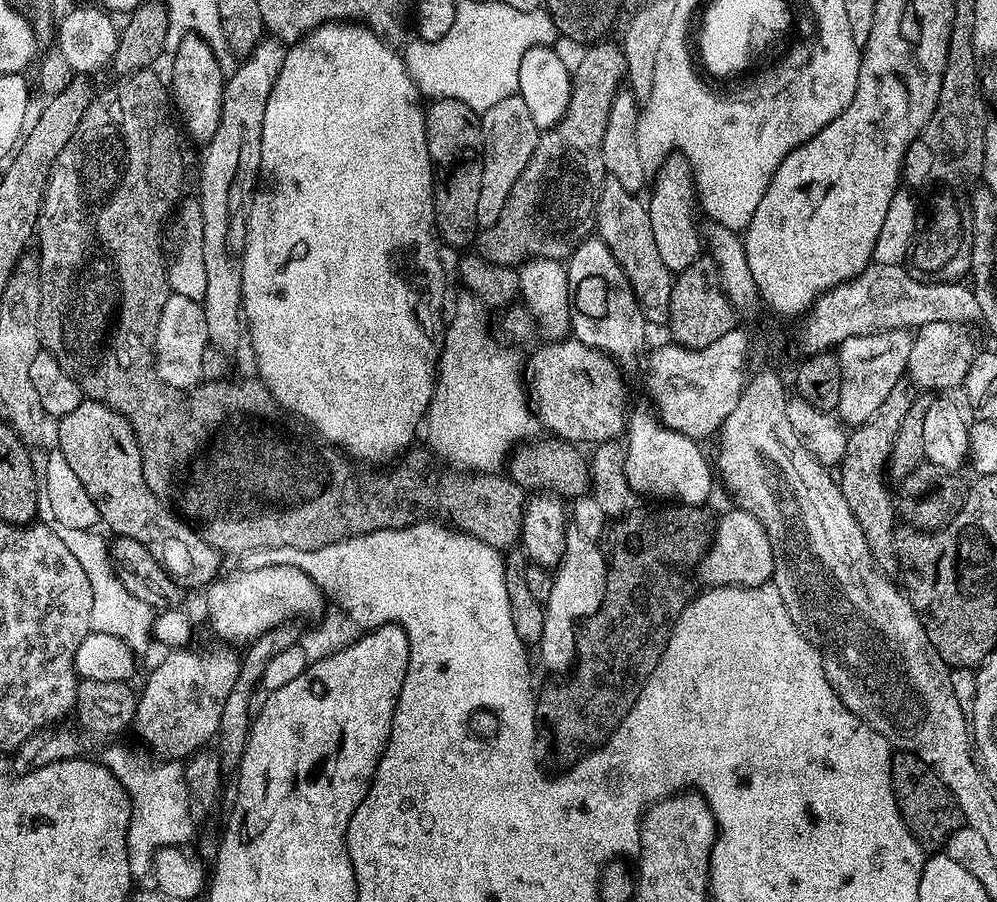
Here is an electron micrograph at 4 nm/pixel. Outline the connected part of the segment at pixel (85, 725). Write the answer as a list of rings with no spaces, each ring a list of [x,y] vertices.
[[[80,680],[76,686],[76,706],[74,709],[74,725],[65,723],[63,726],[53,726],[36,732],[26,738],[15,749],[11,771],[16,774],[33,772],[47,764],[59,760],[74,760],[84,758],[95,746],[96,740],[111,741],[119,732],[124,732],[133,727],[136,719],[137,689],[131,688],[131,683],[115,680],[114,682],[94,682],[93,680]]]

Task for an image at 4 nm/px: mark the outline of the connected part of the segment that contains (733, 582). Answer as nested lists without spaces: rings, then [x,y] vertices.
[[[729,507],[724,517],[717,519],[712,533],[712,544],[698,565],[698,573],[708,586],[731,586],[733,588],[758,588],[772,579],[774,554],[762,522],[746,510]]]

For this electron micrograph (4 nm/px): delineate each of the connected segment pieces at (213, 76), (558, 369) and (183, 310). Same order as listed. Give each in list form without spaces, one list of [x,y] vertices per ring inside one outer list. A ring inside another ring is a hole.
[[[185,36],[175,49],[177,52],[176,61],[172,64],[172,84],[170,80],[170,96],[174,101],[175,111],[183,127],[185,124],[189,134],[201,142],[214,138],[214,132],[218,130],[218,122],[222,118],[226,72],[220,69],[220,60],[212,53],[212,47],[202,36]]]
[[[574,338],[541,345],[526,360],[526,391],[541,425],[549,428],[553,437],[570,440],[577,446],[617,439],[626,428],[624,380],[616,369],[617,361]]]
[[[169,295],[166,306],[162,306],[162,318],[156,335],[156,369],[158,378],[166,386],[188,392],[202,384],[202,354],[210,347],[206,330],[206,314],[201,301]]]

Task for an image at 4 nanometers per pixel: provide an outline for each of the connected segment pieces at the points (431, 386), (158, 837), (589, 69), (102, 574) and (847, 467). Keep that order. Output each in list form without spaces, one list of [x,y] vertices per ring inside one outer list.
[[[329,22],[320,24],[307,36],[297,40],[284,53],[282,70],[278,70],[278,78],[270,90],[270,98],[266,102],[266,114],[262,118],[262,158],[260,159],[260,174],[258,183],[250,196],[248,208],[248,233],[244,236],[244,256],[239,257],[242,270],[242,320],[246,325],[246,336],[252,339],[252,352],[256,355],[256,368],[259,379],[274,394],[274,398],[285,412],[299,418],[305,425],[310,426],[311,431],[319,439],[336,445],[343,450],[353,461],[363,462],[368,466],[388,466],[401,454],[413,447],[416,431],[421,431],[422,421],[425,419],[428,407],[432,401],[432,392],[436,388],[436,377],[440,362],[440,349],[444,346],[444,333],[446,320],[440,317],[440,311],[444,308],[444,264],[440,261],[441,241],[436,230],[436,207],[434,206],[434,169],[432,159],[428,153],[428,139],[426,138],[426,126],[424,125],[425,105],[422,103],[420,91],[416,83],[410,78],[408,67],[404,64],[403,55],[395,52],[393,45],[380,36],[376,36],[363,23],[360,22]]]
[[[120,742],[109,743],[105,747],[109,748],[101,756],[98,756],[98,760],[99,763],[108,767],[110,774],[114,774],[114,778],[118,778],[118,782],[122,782],[122,786],[128,792],[128,797],[132,800],[132,818],[128,827],[128,857],[133,877],[140,878],[148,871],[150,873],[153,871],[153,860],[160,848],[168,845],[184,846],[191,838],[194,825],[190,818],[188,791],[183,782],[184,769],[179,763],[157,762],[151,755],[145,754],[143,751],[141,751],[142,753],[135,752],[134,749],[127,748],[124,744],[116,743]]]
[[[619,43],[591,45],[572,72],[572,93],[566,114],[553,128],[543,129],[526,170],[498,218],[477,235],[475,251],[495,264],[519,266],[525,260],[567,261],[596,226],[596,200],[606,179],[602,138],[610,118],[610,102],[625,79],[628,66]]]
[[[60,528],[59,533],[62,542],[66,542],[70,554],[73,554],[74,558],[81,563],[82,570],[85,571],[90,581],[91,594],[94,599],[90,614],[92,631],[122,638],[132,645],[135,651],[140,652],[146,649],[149,642],[152,642],[155,611],[146,602],[142,602],[126,590],[126,586],[115,572],[107,540],[105,542],[103,536],[95,529]]]
[[[901,382],[890,390],[890,394],[878,406],[877,412],[870,419],[855,425],[848,432],[846,454],[838,465],[838,483],[842,494],[846,498],[846,506],[858,518],[858,526],[862,526],[862,534],[870,546],[872,556],[877,565],[885,573],[897,571],[896,563],[896,529],[898,527],[898,508],[894,503],[894,496],[888,493],[886,483],[886,469],[889,467],[891,448],[914,399],[914,388],[911,383]]]

